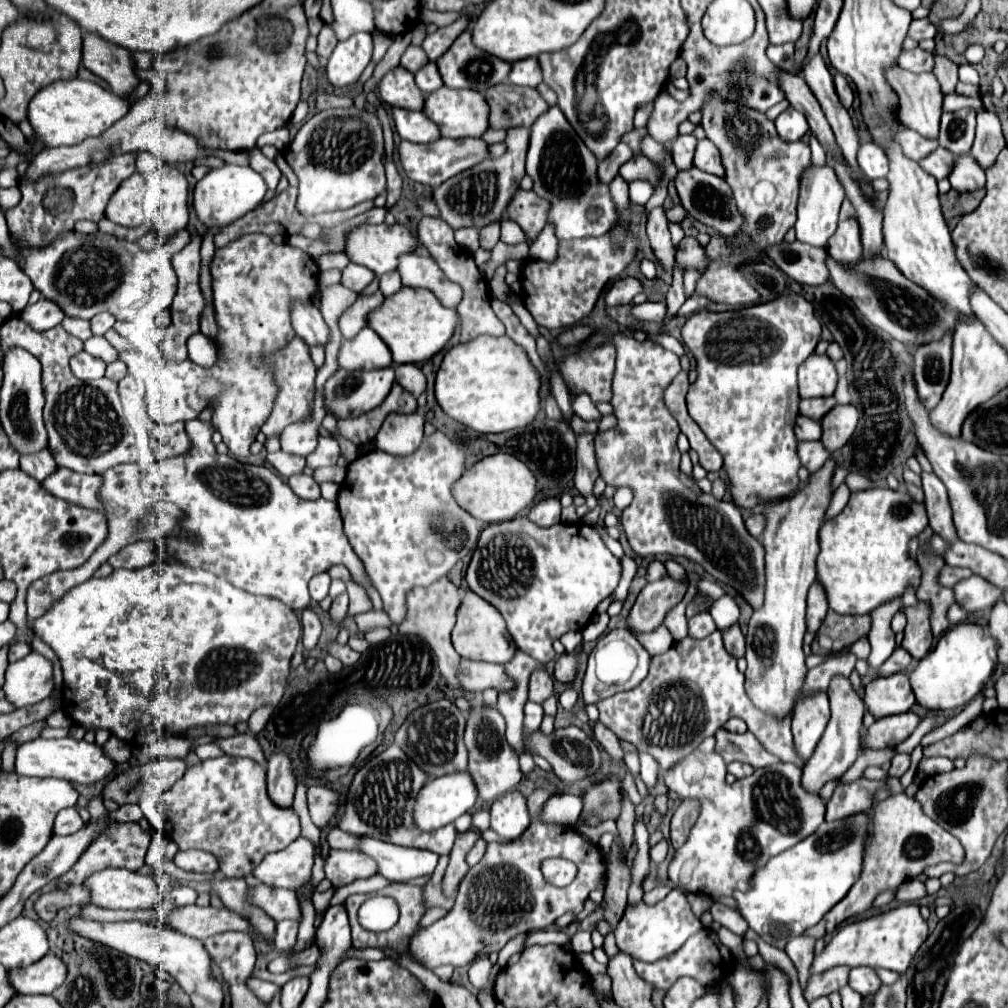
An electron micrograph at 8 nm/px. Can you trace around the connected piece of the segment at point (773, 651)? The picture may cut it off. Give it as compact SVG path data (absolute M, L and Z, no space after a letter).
M831 458L821 470L817 470L817 474L809 476L807 486L797 494L765 506L767 528L761 536L761 544L767 552L767 590L763 608L755 610L749 620L745 692L759 710L765 710L765 714L775 718L789 716L807 674L803 654L805 598L809 586L817 578L815 558L819 554L819 528L833 496L831 478L835 466L837 462Z

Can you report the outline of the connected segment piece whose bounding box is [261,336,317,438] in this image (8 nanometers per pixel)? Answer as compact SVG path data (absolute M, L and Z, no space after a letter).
M295 336L285 348L281 348L273 358L271 358L271 366L273 366L273 374L277 378L279 384L279 394L273 406L271 416L267 418L267 422L261 426L261 432L269 438L275 434L281 434L285 426L293 424L293 422L303 422L305 420L305 410L309 410L309 406L313 406L313 394L315 394L315 376L317 376L317 368L309 356L309 346Z

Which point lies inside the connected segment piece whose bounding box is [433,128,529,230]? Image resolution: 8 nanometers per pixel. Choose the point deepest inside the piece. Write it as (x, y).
(477, 197)

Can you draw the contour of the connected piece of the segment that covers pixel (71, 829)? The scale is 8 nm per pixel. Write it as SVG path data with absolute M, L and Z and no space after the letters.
M65 808L57 814L55 824L53 824L53 834L57 836L67 836L67 834L75 834L77 830L81 830L81 826L85 826L85 822L79 816L77 808Z

